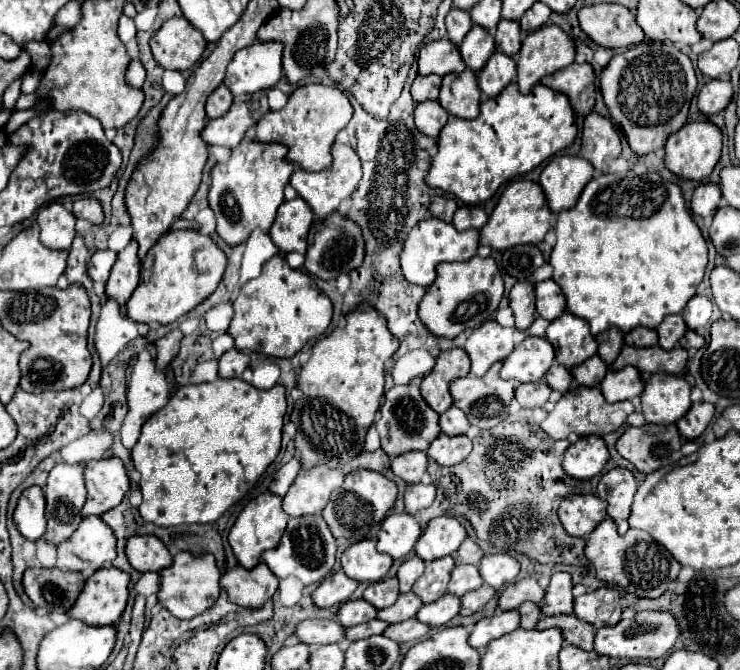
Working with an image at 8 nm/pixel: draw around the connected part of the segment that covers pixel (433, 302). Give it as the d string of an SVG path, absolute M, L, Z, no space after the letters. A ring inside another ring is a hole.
M471 257L461 263L439 263L437 279L427 287L427 293L419 301L419 319L437 337L453 339L465 329L475 329L487 321L503 297L503 279L497 263L487 257Z

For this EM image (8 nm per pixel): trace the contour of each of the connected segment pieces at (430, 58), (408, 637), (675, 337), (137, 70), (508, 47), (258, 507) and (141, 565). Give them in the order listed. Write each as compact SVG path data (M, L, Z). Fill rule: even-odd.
M449 39L431 41L421 47L419 51L419 75L449 75L449 73L463 73L465 63L459 55L457 45Z
M407 619L403 623L397 625L389 625L383 635L397 641L397 643L405 643L405 641L413 641L413 639L423 639L427 633L431 631L429 625L417 621L417 619Z
M667 315L657 327L659 345L663 349L673 349L679 343L679 339L685 335L685 331L687 331L687 325L681 315Z
M132 60L126 71L126 81L129 85L141 88L146 79L146 71L139 60Z
M501 19L499 27L495 31L495 47L499 53L505 53L509 57L517 55L521 49L521 29L517 21Z
M261 493L255 499L251 499L243 511L239 513L235 525L231 527L229 533L229 543L233 547L233 553L237 557L237 563L243 565L245 569L255 567L261 561L261 553L265 549L273 549L279 545L279 539L283 537L283 531L287 527L289 515L281 509L281 497L275 493Z
M133 535L127 541L127 559L137 571L161 571L173 563L171 553L155 535Z

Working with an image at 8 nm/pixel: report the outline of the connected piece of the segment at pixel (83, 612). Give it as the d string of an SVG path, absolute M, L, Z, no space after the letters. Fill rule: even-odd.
M117 567L95 571L69 615L89 625L113 625L127 607L129 581L129 573Z

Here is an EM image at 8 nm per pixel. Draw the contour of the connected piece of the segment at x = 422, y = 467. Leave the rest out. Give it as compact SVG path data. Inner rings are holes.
M407 451L391 461L391 471L405 483L419 483L427 471L427 455L423 451Z

